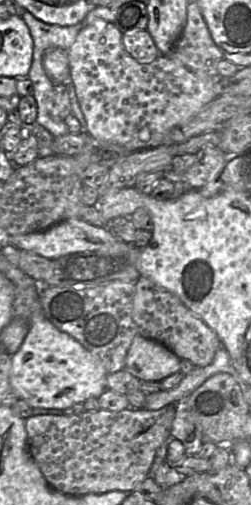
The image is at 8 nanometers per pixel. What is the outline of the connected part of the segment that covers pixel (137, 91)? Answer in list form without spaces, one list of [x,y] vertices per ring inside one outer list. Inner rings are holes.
[[[108,22],[103,29],[92,24],[84,27],[67,50],[70,79],[87,122],[88,134],[98,140],[121,145],[131,152],[156,148],[164,144],[168,133],[186,124],[206,105],[221,95],[221,76],[194,72],[169,56],[159,55],[150,63],[140,63],[124,49],[122,33]]]

